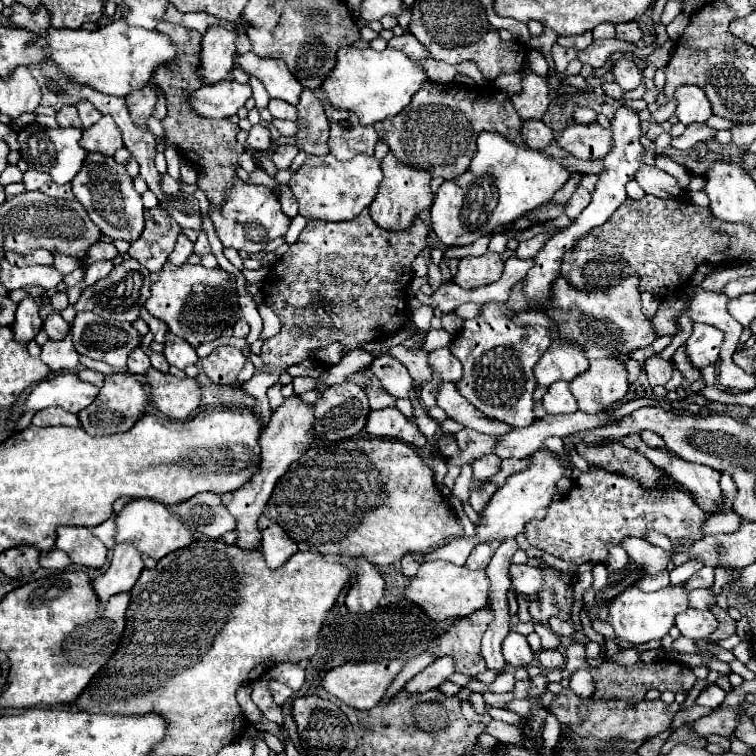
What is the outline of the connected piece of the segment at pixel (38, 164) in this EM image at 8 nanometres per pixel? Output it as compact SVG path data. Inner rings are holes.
M27 125L19 133L19 145L21 145L19 153L21 153L21 159L25 159L31 169L49 173L55 179L55 183L65 185L73 181L73 177L83 165L83 159L87 157L87 151L79 145L79 139L81 139L81 129L73 129L73 127L51 129L43 125Z

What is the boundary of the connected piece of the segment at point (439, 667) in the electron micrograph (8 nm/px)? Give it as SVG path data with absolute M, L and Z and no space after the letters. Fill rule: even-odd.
M451 657L435 659L429 667L425 667L411 681L407 681L403 691L413 695L413 693L423 693L423 691L429 691L429 689L437 689L453 673L453 665L455 665L455 661Z

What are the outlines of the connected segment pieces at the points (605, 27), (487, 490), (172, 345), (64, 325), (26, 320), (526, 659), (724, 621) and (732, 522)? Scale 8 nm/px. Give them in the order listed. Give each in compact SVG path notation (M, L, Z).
M601 23L593 29L593 37L595 39L609 39L615 37L615 25L613 23Z
M485 481L481 487L471 487L471 495L469 495L469 503L473 505L473 509L477 513L481 513L487 505L487 501L493 497L493 493L497 491L497 485L493 481Z
M167 333L163 355L165 355L167 363L175 365L177 369L185 369L187 365L195 365L197 363L195 349L189 343L185 343L183 339L179 339L177 335L173 335L173 333Z
M51 313L51 315L45 319L43 329L47 331L49 339L59 341L59 339L63 339L63 335L69 335L69 329L71 329L71 327L69 327L67 321L63 321L63 317L61 317L59 313Z
M27 297L17 307L17 319L15 319L11 331L15 335L15 341L29 343L29 341L35 339L35 335L39 333L39 329L41 329L39 307L37 307L37 303L35 303L33 297Z
M509 633L503 641L503 657L511 667L527 667L533 661L533 651L527 639L519 633Z
M717 605L711 609L713 611L713 615L717 617L717 621L719 621L719 627L717 627L717 631L709 637L711 641L721 641L721 639L727 639L727 637L731 637L733 633L735 633L735 621L723 611L723 609L719 609Z
M723 509L719 513L709 515L707 525L703 523L703 533L713 535L713 533L729 533L735 531L739 525L739 515L733 509Z

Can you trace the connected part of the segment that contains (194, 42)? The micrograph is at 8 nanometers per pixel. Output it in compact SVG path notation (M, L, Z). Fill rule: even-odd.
M159 21L159 25L155 29L163 35L167 35L177 47L177 57L171 63L163 63L163 67L157 67L155 77L153 77L153 81L161 87L165 99L167 99L167 117L161 121L161 125L165 129L167 139L171 143L175 143L179 147L181 155L185 155L199 171L199 181L197 181L199 189L205 191L205 195L211 203L221 207L225 203L225 191L231 187L231 183L237 177L235 175L237 157L243 153L243 147L235 139L239 133L239 127L235 123L231 123L229 119L199 117L187 107L187 95L203 85L195 73L197 65L199 65L201 35L193 29L173 25L167 21Z

